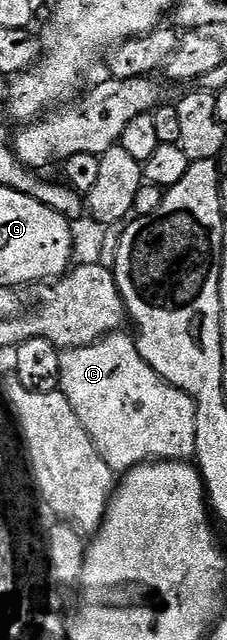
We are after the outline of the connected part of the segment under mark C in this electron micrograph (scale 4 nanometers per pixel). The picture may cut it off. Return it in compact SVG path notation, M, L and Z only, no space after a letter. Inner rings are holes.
M125 331L109 334L102 341L87 347L67 349L61 355L60 392L71 403L79 423L87 431L91 443L99 451L103 463L114 474L124 474L126 469L144 462L183 461L193 457L195 451L195 403L183 391L164 381L139 355L137 342Z

